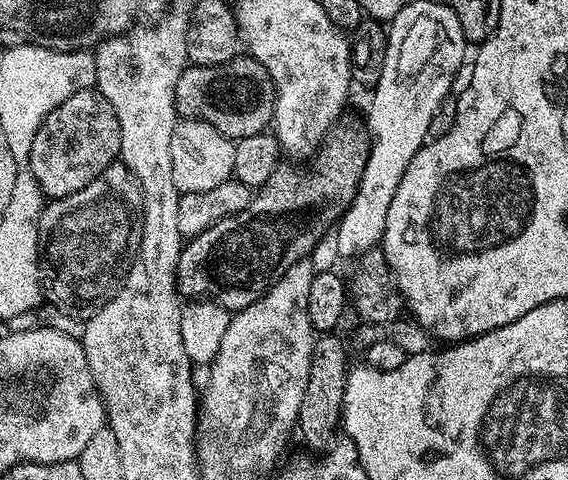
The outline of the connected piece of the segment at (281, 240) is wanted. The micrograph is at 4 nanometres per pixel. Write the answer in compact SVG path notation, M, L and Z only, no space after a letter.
M341 126L332 128L319 146L318 153L313 157L315 166L311 173L302 173L295 165L280 164L273 175L269 175L267 182L258 186L245 219L227 217L184 244L183 254L179 256L179 270L175 273L176 286L184 298L215 301L229 311L244 309L257 303L257 299L261 299L267 290L274 287L290 265L304 260L310 254L324 233L338 222L356 197L368 161L370 138L366 130L360 126Z

